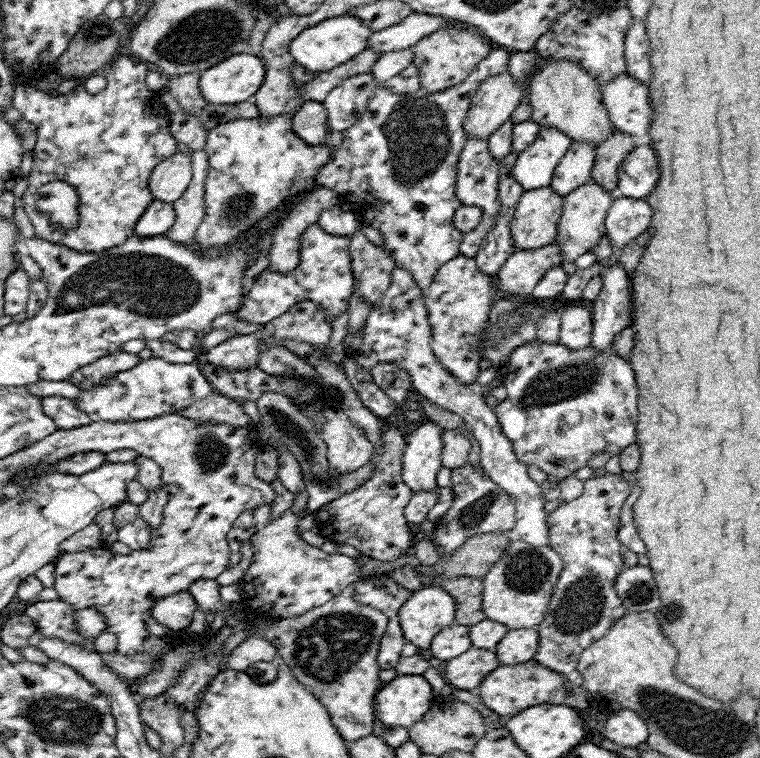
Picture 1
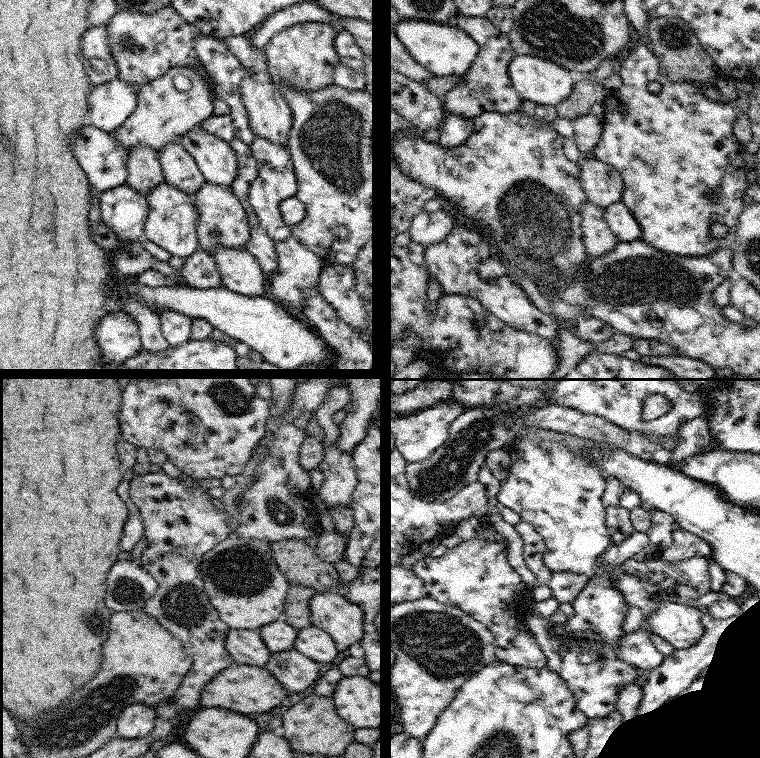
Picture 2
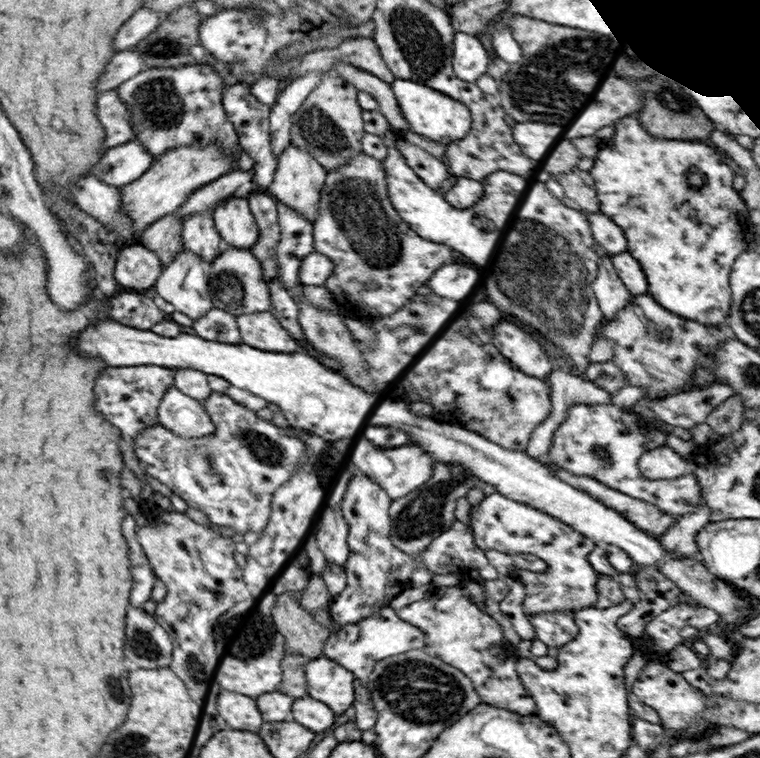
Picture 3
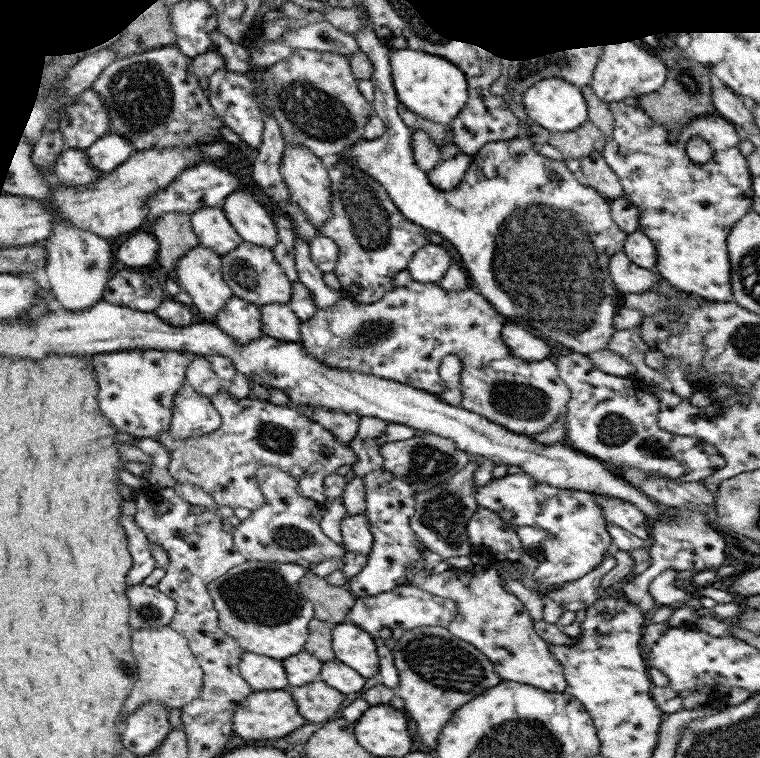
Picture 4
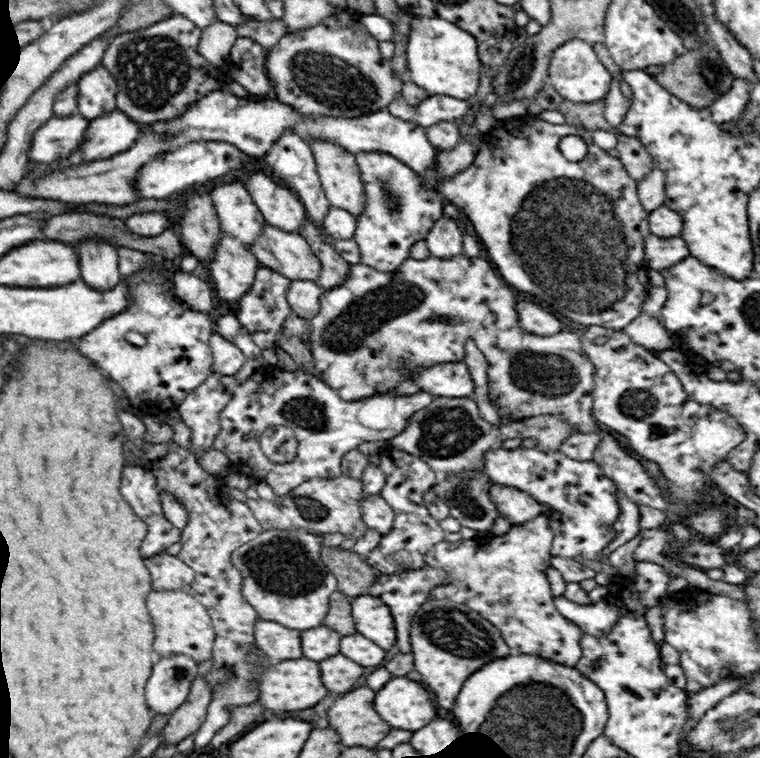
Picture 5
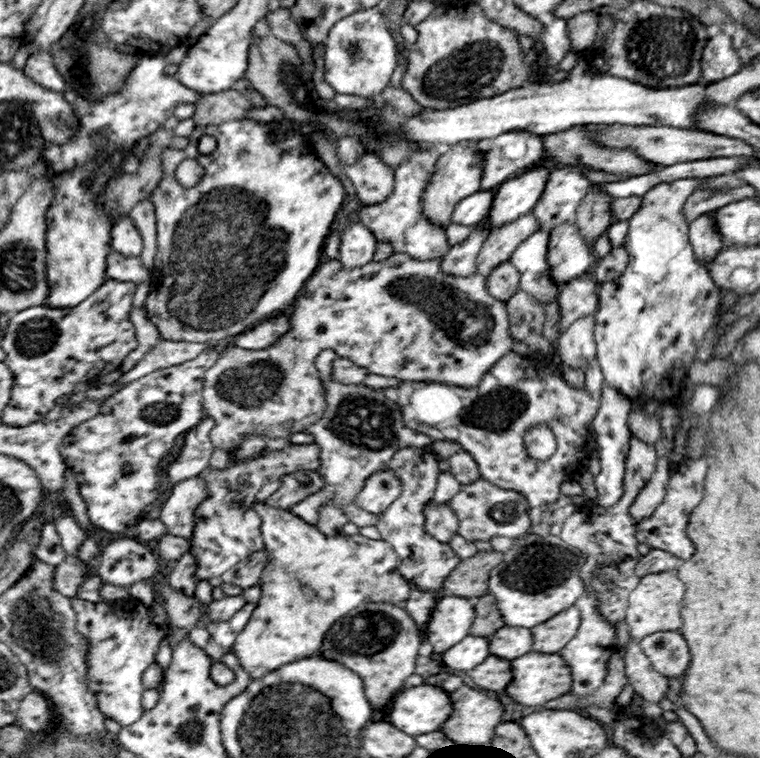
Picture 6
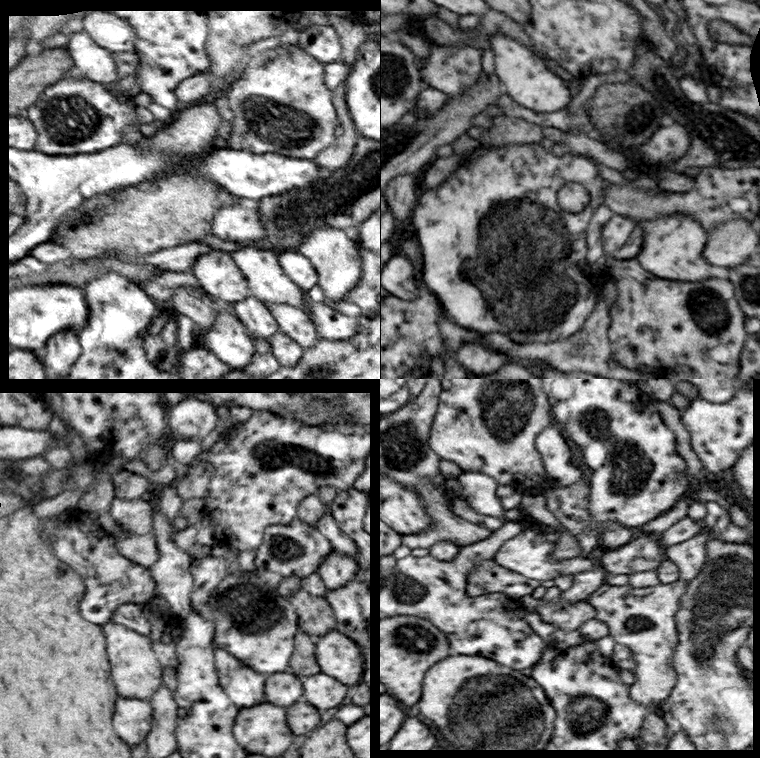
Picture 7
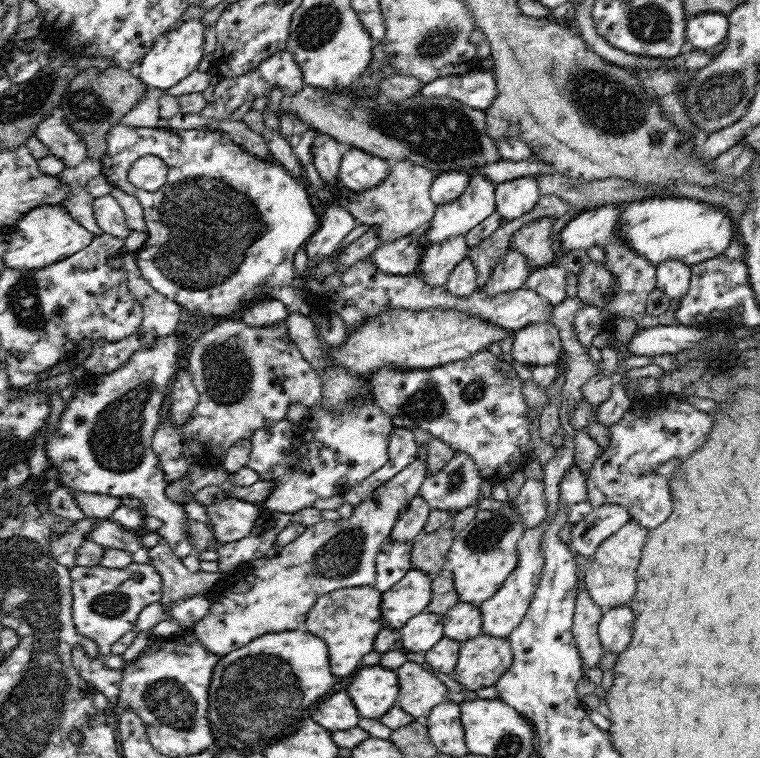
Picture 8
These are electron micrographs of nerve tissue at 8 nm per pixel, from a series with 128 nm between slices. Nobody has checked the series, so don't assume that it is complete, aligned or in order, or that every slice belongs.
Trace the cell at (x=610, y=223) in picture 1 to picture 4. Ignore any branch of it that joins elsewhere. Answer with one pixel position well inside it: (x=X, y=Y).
(x=137, y=250)

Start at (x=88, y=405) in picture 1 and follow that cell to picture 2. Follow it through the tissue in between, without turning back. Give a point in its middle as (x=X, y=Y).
(x=609, y=387)

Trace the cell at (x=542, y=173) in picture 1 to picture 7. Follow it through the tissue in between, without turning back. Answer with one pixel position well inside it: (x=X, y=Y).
(x=267, y=283)

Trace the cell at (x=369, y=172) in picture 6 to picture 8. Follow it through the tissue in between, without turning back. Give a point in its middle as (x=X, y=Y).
(x=360, y=171)

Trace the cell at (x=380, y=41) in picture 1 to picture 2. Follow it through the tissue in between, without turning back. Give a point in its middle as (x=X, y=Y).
(x=312, y=12)

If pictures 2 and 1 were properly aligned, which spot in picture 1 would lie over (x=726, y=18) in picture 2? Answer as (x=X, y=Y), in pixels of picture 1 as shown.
(x=43, y=19)

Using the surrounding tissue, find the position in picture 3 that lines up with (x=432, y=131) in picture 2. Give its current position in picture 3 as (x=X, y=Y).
(x=444, y=184)

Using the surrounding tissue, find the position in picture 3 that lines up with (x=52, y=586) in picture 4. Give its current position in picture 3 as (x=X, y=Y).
(x=47, y=600)

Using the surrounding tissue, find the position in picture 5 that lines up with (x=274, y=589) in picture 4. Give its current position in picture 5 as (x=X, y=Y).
(x=291, y=559)

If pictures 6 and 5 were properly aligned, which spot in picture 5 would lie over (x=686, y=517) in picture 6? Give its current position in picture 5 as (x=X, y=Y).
(x=134, y=515)

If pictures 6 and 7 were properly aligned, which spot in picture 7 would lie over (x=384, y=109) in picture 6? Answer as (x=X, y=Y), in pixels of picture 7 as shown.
(x=369, y=149)

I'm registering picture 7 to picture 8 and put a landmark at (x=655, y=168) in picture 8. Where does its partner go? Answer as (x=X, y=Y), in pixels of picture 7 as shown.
(x=72, y=253)

